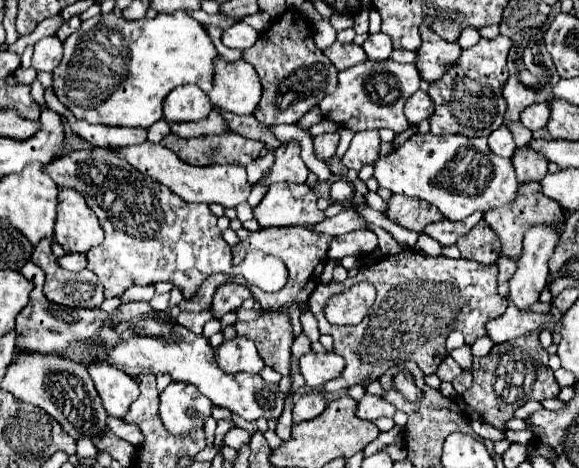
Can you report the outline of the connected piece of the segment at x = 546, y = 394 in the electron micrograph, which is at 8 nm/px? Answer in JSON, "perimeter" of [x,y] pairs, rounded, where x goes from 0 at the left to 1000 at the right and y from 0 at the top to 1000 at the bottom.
{"perimeter":[[[921,709],[907,722],[855,735],[841,761],[817,769],[817,825],[800,842],[803,859],[831,885],[831,897],[872,923],[872,906],[886,893],[893,868],[910,855],[962,850],[969,825],[962,821],[955,791],[945,782],[948,752],[934,739],[931,714]]]}

